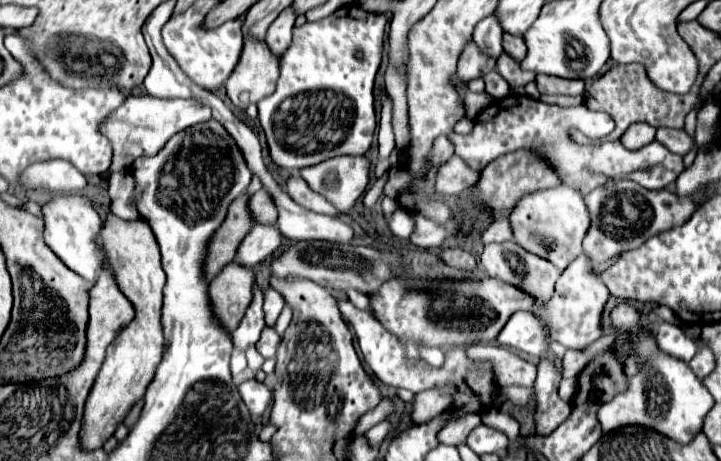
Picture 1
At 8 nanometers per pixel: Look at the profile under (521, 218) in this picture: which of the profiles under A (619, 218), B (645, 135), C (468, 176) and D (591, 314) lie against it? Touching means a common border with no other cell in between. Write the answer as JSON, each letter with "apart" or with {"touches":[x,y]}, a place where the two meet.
{"A":{"touches":[589,221]},"B":"apart","C":"apart","D":{"touches":[572,261]}}

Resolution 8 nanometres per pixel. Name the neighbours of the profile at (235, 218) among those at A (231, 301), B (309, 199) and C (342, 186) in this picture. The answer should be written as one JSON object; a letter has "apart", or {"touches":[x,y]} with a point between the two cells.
{"A":{"touches":[220,270]},"B":"apart","C":"apart"}

